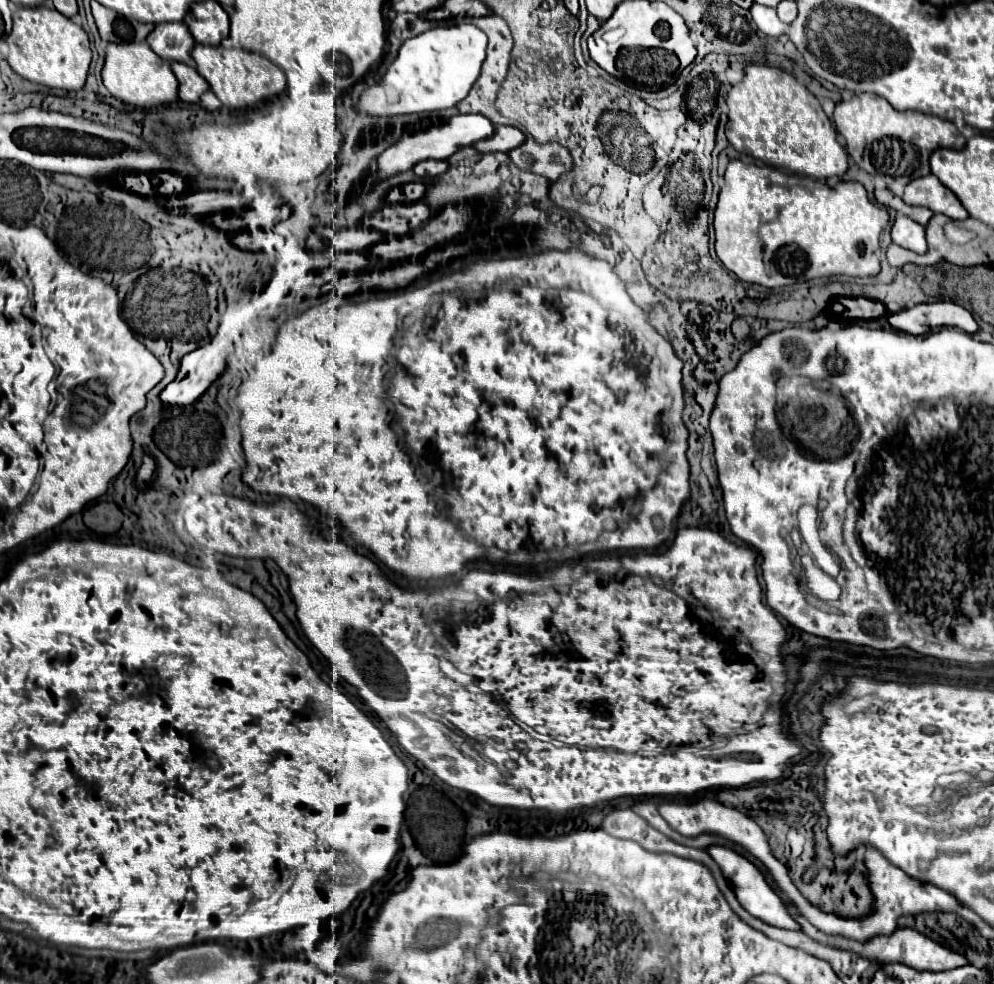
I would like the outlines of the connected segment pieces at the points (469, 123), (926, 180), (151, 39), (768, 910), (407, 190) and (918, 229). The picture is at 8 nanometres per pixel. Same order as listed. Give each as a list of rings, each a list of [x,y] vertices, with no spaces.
[[[468,113],[468,115],[456,115],[452,119],[448,119],[446,123],[440,123],[440,127],[426,127],[420,131],[412,131],[402,135],[402,139],[398,143],[394,143],[392,147],[388,147],[378,159],[376,159],[376,169],[372,169],[372,175],[382,181],[390,175],[402,173],[406,169],[410,169],[412,165],[426,161],[426,159],[448,159],[452,153],[456,153],[462,147],[474,145],[482,139],[488,139],[494,133],[494,125],[488,117],[480,115],[480,113]]]
[[[932,173],[908,183],[902,199],[908,205],[928,207],[930,211],[948,215],[950,219],[968,219],[968,211],[960,203],[960,199]]]
[[[160,23],[148,35],[148,45],[156,55],[168,61],[182,61],[186,65],[194,65],[192,49],[196,45],[186,23]]]
[[[714,845],[708,849],[708,853],[712,855],[712,859],[720,865],[724,877],[728,879],[732,891],[736,893],[740,905],[750,913],[750,915],[756,915],[756,919],[762,919],[766,923],[772,923],[772,927],[784,927],[784,929],[800,929],[800,925],[792,919],[792,915],[788,913],[786,905],[782,903],[782,899],[774,893],[774,889],[766,883],[764,875],[742,855],[738,855],[736,851],[728,849],[728,847],[720,847],[720,845]]]
[[[414,181],[410,185],[404,185],[402,189],[402,195],[404,195],[404,201],[418,201],[424,197],[424,191],[428,189],[428,185],[420,183],[420,181]]]
[[[898,215],[892,225],[892,241],[904,249],[910,249],[914,253],[926,253],[926,237],[920,223],[912,221],[906,215]]]

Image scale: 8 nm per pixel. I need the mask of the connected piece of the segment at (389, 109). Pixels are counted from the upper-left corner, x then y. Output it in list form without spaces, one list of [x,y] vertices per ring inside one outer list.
[[[472,23],[432,27],[402,43],[400,53],[388,67],[384,79],[362,93],[358,109],[368,115],[390,117],[424,111],[434,113],[454,107],[468,95],[472,83],[478,79],[486,57],[486,45],[486,33]]]

